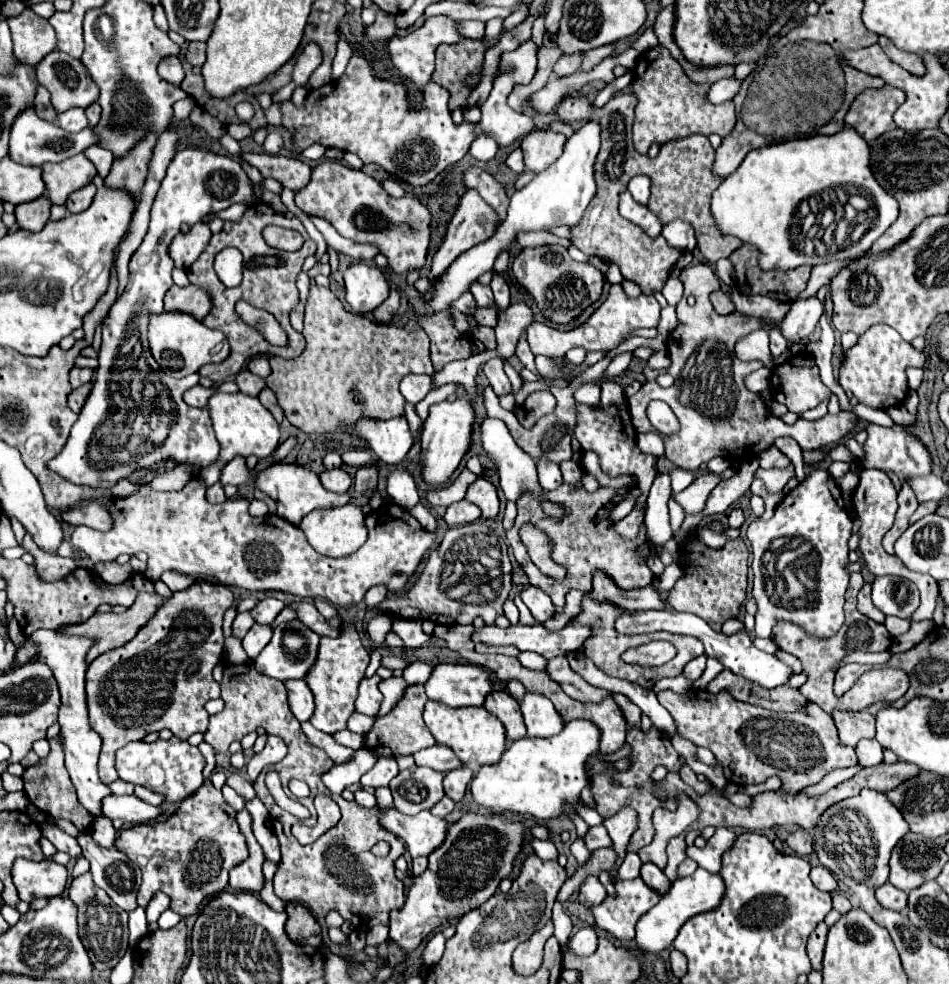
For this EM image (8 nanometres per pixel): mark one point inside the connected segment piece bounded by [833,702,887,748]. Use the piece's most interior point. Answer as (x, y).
(852, 726)

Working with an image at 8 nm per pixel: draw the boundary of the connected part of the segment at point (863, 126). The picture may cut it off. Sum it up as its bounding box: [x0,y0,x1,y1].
[845,84,905,140]

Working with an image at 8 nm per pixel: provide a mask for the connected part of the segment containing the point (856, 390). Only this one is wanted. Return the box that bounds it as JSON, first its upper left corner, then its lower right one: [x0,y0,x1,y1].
[839,324,927,410]

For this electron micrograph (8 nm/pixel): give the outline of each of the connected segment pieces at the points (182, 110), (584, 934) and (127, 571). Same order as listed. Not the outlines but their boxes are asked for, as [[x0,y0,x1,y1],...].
[[173,98,195,120],[563,926,597,956],[94,561,133,584]]

